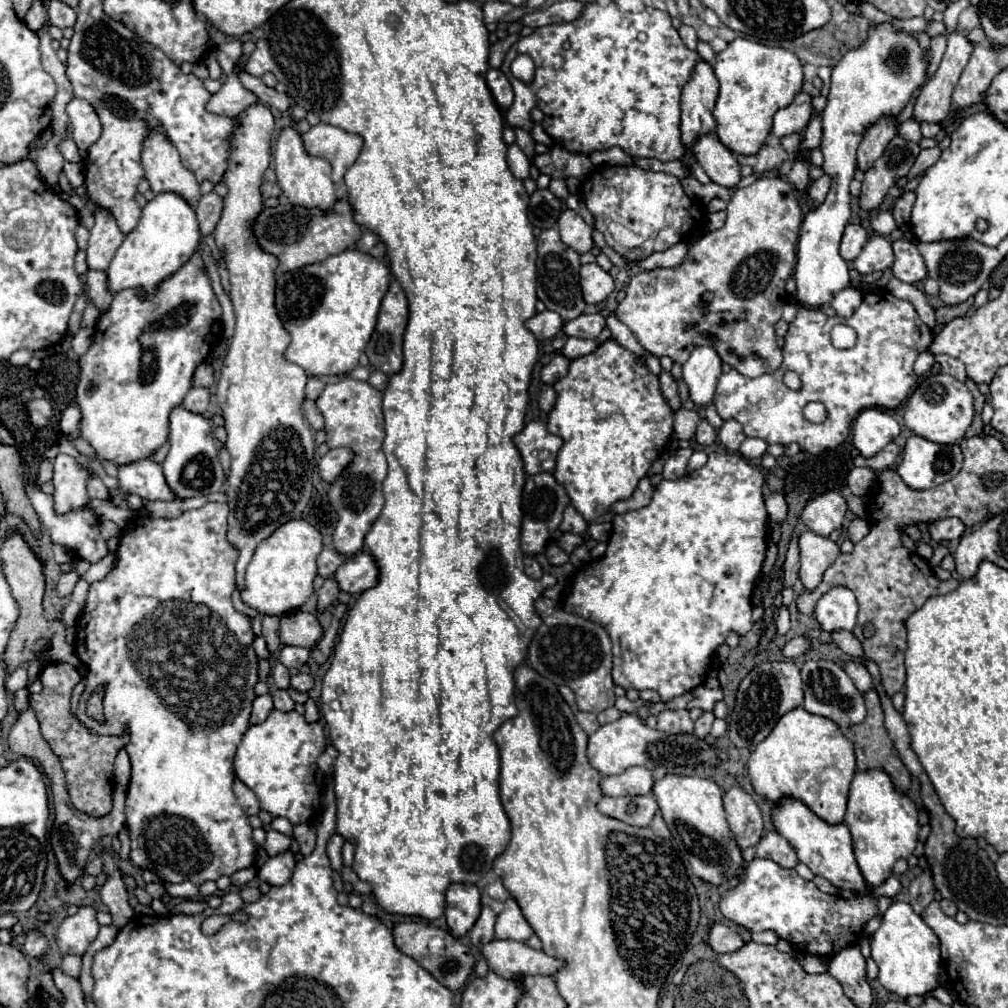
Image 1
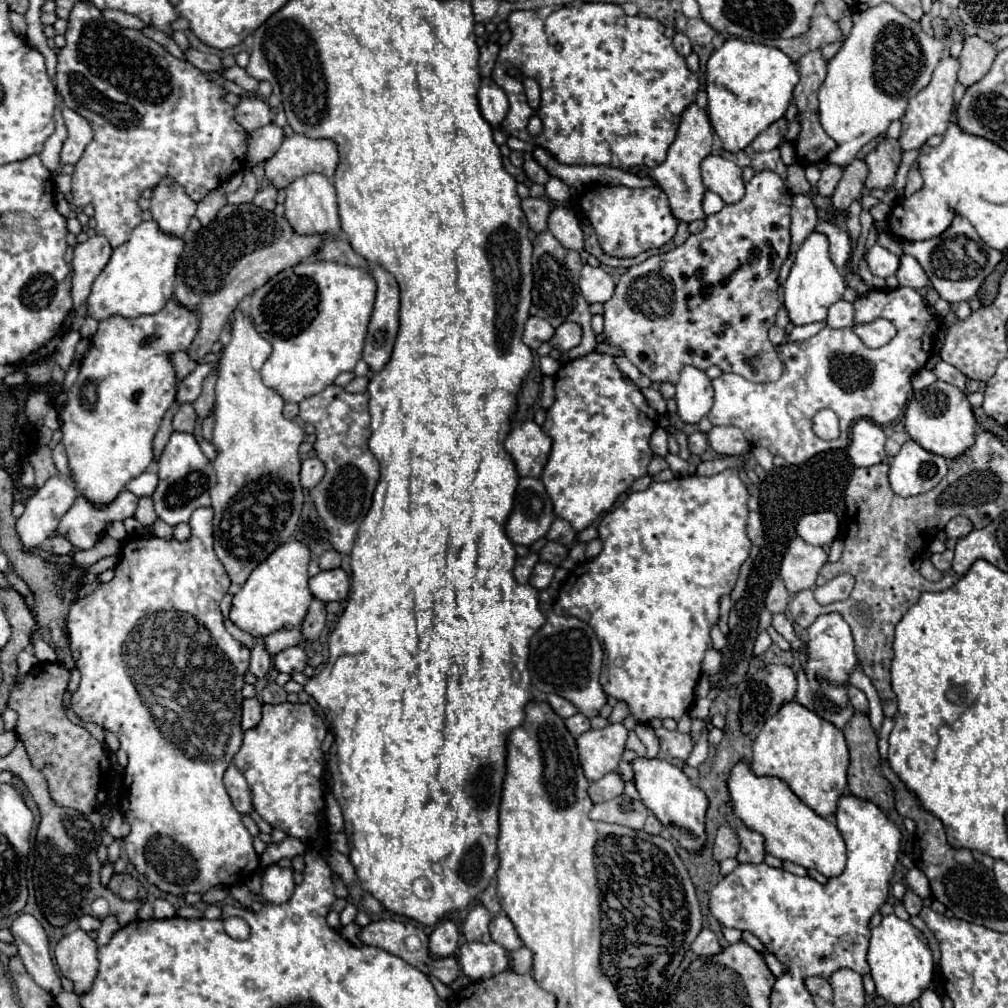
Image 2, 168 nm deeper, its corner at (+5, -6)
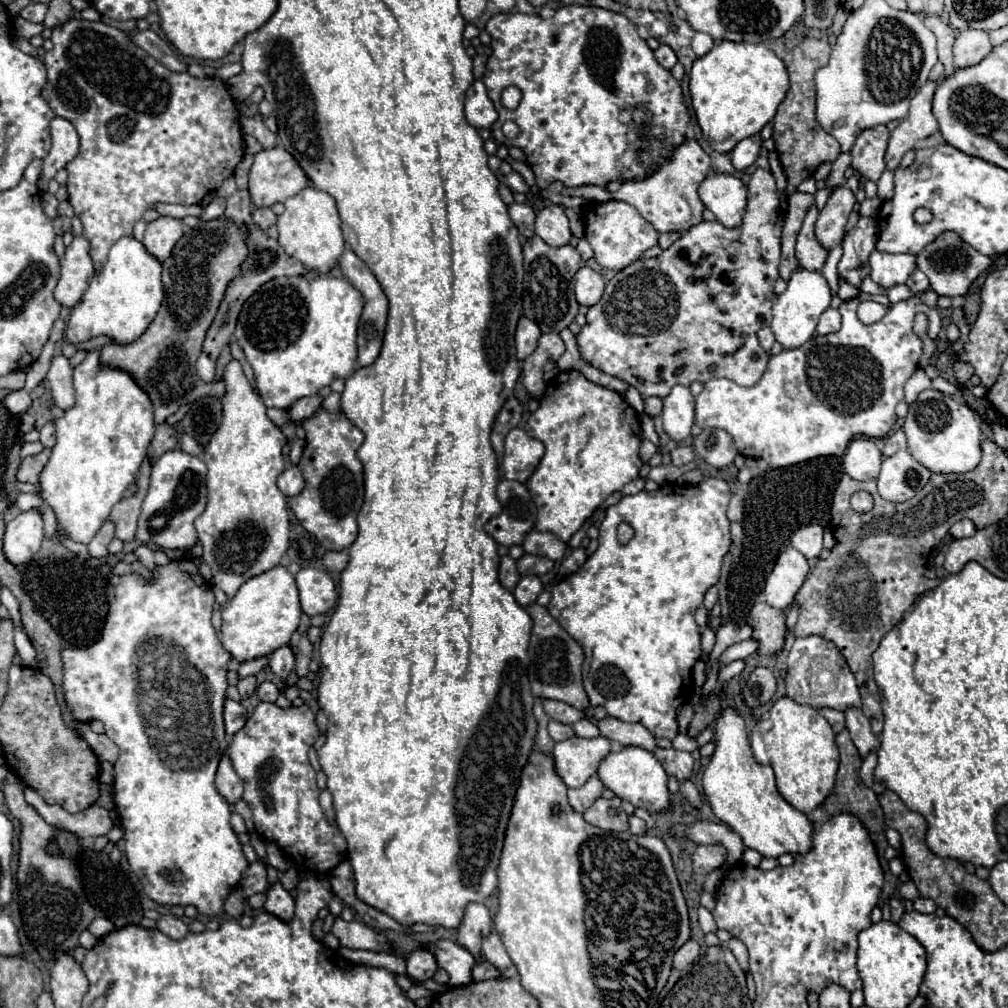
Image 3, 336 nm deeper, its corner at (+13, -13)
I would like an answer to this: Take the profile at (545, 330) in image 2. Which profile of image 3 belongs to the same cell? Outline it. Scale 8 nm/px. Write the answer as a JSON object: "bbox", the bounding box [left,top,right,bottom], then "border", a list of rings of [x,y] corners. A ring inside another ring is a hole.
{"bbox":[516,316,540,360],"border":[[[522,316],[516,326],[516,350],[518,350],[516,358],[524,360],[528,354],[532,354],[536,350],[538,338],[540,338],[540,328],[532,320]]]}

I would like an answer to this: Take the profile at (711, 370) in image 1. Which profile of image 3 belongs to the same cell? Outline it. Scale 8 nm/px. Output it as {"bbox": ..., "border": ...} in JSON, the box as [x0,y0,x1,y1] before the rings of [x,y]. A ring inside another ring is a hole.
{"bbox":[660,386,694,440],"border":[[[674,386],[664,398],[660,416],[664,422],[664,432],[670,436],[670,440],[686,440],[694,424],[694,396],[690,390],[686,386]]]}

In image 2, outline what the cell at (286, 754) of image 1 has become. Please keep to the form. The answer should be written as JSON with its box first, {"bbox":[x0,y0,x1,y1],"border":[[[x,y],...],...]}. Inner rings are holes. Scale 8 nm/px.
{"bbox":[234,703,328,841],"border":[[[280,703],[276,707],[264,705],[262,707],[262,721],[244,733],[244,741],[240,751],[234,755],[234,765],[248,781],[248,787],[252,791],[252,803],[256,813],[268,821],[274,829],[282,829],[290,837],[296,837],[300,841],[310,841],[320,833],[320,821],[318,821],[318,809],[324,807],[324,793],[322,793],[322,741],[326,737],[328,729],[324,719],[314,711],[312,705],[302,703]]]}

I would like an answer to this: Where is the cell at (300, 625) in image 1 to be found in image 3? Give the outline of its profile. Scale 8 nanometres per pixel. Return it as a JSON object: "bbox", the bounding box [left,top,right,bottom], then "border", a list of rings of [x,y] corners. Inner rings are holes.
{"bbox":[238,658,268,678],"border":[[[256,658],[256,660],[248,660],[248,662],[242,662],[240,668],[238,668],[238,674],[240,678],[246,678],[246,676],[256,676],[264,666],[268,664],[268,658]]]}

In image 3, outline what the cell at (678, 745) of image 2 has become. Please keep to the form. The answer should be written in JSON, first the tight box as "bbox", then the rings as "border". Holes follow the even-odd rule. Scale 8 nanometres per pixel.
{"bbox":[654,748,694,782],"border":[[[658,748],[654,752],[654,756],[660,760],[666,774],[678,778],[678,782],[684,782],[692,776],[694,758],[692,758],[690,752],[682,752],[682,750],[674,750],[674,748],[668,748],[668,750]]]}

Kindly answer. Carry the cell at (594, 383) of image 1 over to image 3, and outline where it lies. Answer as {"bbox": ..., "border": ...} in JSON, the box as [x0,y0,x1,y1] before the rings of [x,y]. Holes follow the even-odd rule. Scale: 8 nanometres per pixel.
{"bbox":[524,370,642,542],"border":[[[570,370],[558,374],[552,382],[546,384],[546,390],[540,398],[540,406],[528,418],[524,430],[532,434],[532,438],[540,440],[546,446],[546,452],[534,470],[534,474],[526,480],[526,488],[536,502],[536,524],[538,532],[552,532],[562,542],[568,542],[570,536],[580,530],[580,526],[590,518],[590,514],[616,490],[622,490],[624,484],[638,478],[638,470],[642,460],[638,456],[638,446],[642,440],[642,430],[638,422],[638,414],[626,400],[604,386],[588,382],[580,372]]]}

